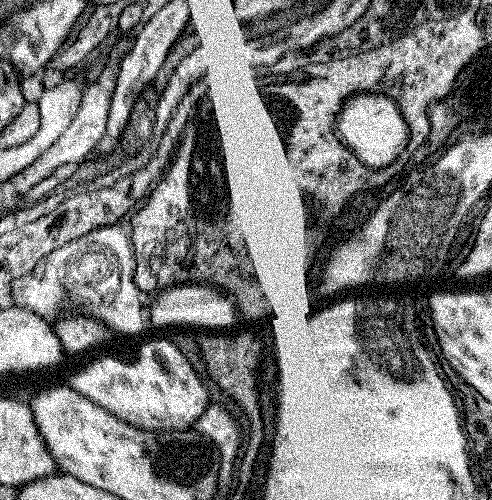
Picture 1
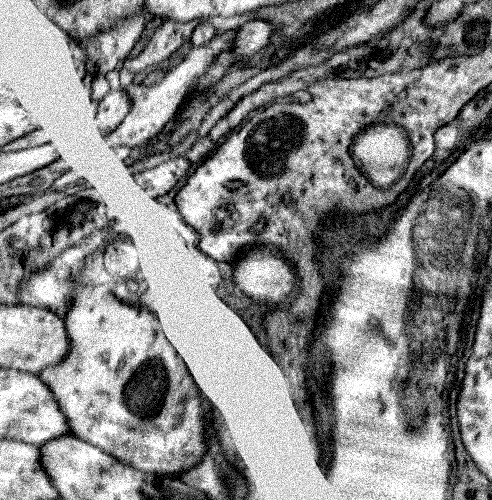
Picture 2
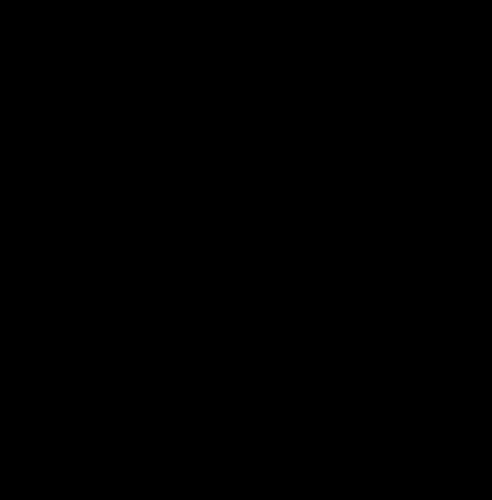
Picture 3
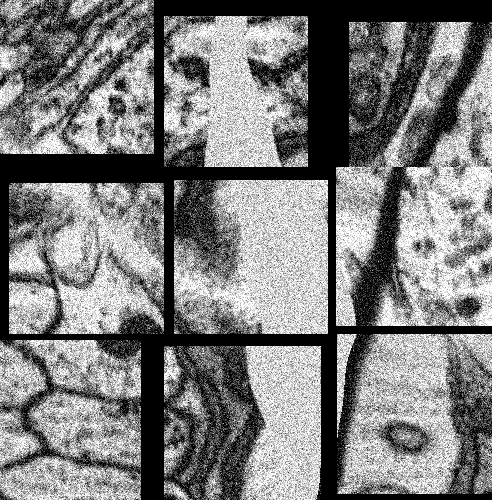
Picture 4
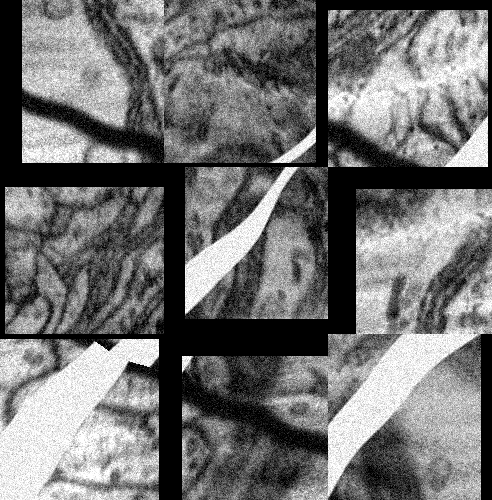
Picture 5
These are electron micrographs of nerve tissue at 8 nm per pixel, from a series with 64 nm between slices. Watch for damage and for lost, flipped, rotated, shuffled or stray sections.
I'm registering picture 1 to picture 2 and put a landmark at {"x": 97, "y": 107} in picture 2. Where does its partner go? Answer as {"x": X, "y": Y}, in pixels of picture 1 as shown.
{"x": 31, "y": 115}

